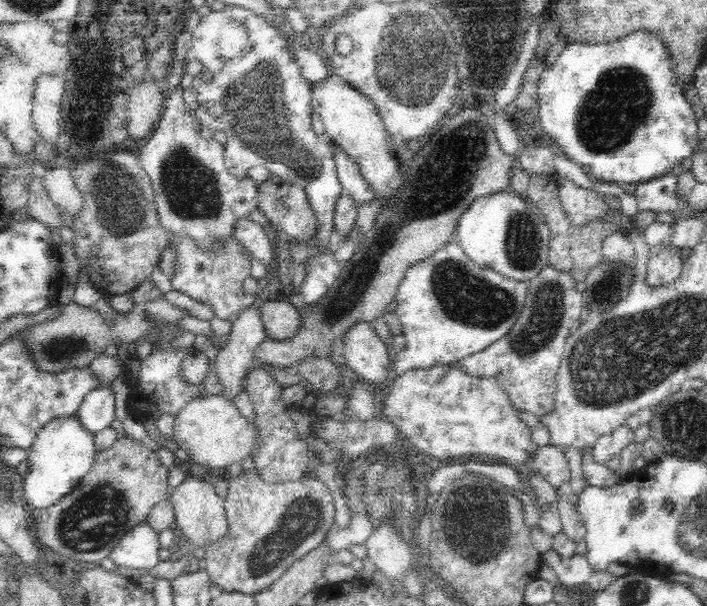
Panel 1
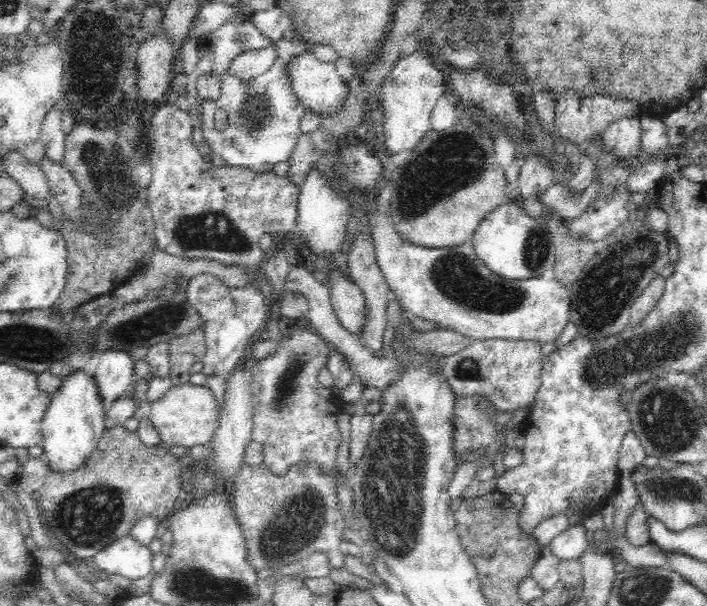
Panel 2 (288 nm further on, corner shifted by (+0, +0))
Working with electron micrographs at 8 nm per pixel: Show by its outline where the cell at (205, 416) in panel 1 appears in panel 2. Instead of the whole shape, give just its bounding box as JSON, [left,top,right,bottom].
[146,384,220,446]

